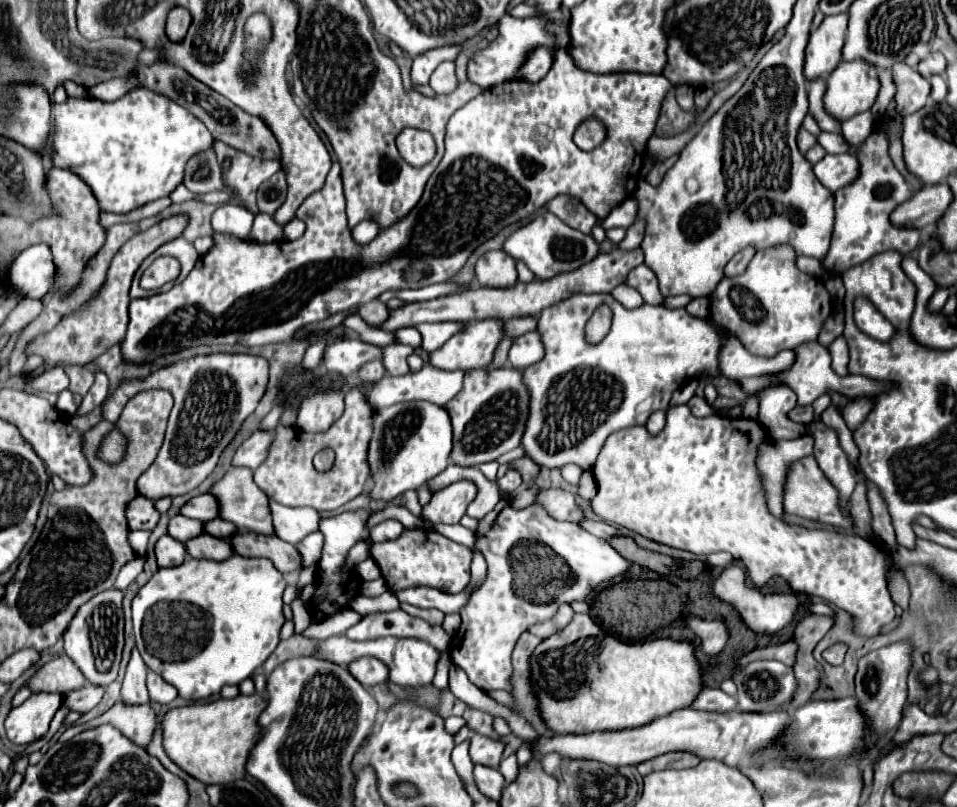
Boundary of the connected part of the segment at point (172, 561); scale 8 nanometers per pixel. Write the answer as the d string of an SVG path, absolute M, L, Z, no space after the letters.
M162 536L154 546L154 554L156 554L158 566L168 568L168 566L176 566L184 562L186 548L178 540L172 540L170 536Z

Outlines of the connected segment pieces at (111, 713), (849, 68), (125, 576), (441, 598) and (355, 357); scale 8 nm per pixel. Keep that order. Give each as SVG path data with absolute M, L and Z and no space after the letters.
M114 704L114 708L110 708L106 714L102 714L100 718L84 724L84 726L70 726L66 728L66 732L60 736L60 740L70 740L72 736L76 736L80 730L92 728L92 726L100 726L100 724L114 724L130 742L134 742L140 748L148 748L154 730L156 730L156 714L152 712L150 704L144 704L140 708L132 708L128 704Z
M842 60L826 78L826 110L840 122L870 110L880 90L878 74L880 70L866 60Z
M136 556L134 560L130 560L130 562L120 570L114 586L120 588L120 590L126 590L128 584L142 572L142 566L144 566L144 558L142 558L142 556Z
M414 586L414 588L404 588L404 590L396 590L396 596L400 602L418 606L418 608L436 608L442 610L444 614L452 614L458 612L470 598L468 590L462 590L460 594L446 594L440 592L436 588L428 588L428 586Z
M348 336L326 344L322 364L328 372L338 372L352 378L364 362L370 362L374 358L382 358L378 346L362 342L356 336Z

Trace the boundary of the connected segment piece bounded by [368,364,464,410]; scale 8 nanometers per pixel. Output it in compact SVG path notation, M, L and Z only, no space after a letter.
M426 364L420 372L412 372L406 376L374 382L372 388L368 390L368 398L372 400L372 408L376 408L376 410L382 410L386 406L392 406L392 404L404 402L404 400L428 400L428 402L444 406L444 404L448 404L448 400L452 400L460 392L462 376L464 376L464 372L460 372L460 370L446 372L446 370L438 370L430 364Z

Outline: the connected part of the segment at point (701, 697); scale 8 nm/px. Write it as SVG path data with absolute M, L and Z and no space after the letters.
M702 688L696 700L690 704L694 710L708 710L708 712L728 712L734 710L734 698L724 694L720 688Z

